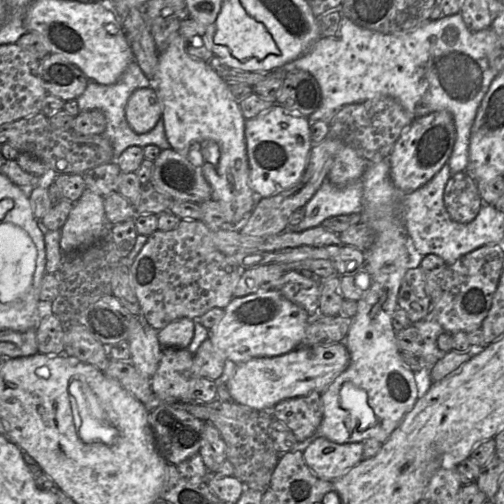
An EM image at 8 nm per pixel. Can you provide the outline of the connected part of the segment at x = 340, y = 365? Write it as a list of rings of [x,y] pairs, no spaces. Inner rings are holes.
[[[343,342],[330,345],[300,346],[291,352],[275,357],[254,358],[238,364],[234,373],[225,383],[231,400],[256,410],[270,410],[281,401],[307,396],[312,392],[323,393],[326,388],[346,369],[349,353]]]

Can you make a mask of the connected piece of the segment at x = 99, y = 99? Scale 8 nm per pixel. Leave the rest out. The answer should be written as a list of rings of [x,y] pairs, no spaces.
[[[134,60],[128,65],[117,82],[110,85],[104,85],[89,80],[85,91],[77,98],[80,112],[98,109],[105,115],[106,128],[100,135],[104,135],[113,147],[114,160],[112,162],[115,162],[116,159],[119,158],[120,155],[130,146],[139,146],[144,148],[147,145],[155,145],[161,150],[171,148],[165,135],[164,122],[162,118],[151,131],[145,134],[135,133],[127,122],[126,106],[130,96],[136,90],[148,87],[151,87],[151,80],[144,75],[138,63]]]

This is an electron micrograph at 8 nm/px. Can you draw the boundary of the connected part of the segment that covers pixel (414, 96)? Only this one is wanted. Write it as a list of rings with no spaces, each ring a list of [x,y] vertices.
[[[460,13],[427,21],[409,31],[391,34],[359,27],[343,16],[334,36],[320,37],[301,56],[275,69],[282,70],[280,74],[283,79],[286,72],[303,70],[317,81],[321,101],[318,108],[307,117],[309,122],[324,120],[328,124],[332,115],[340,108],[380,95],[393,97],[415,118],[436,111],[449,112],[454,120],[456,138],[447,164],[451,175],[454,175],[465,171],[468,166],[471,129],[480,103],[497,74],[489,64],[489,54],[497,39],[498,35],[491,27],[477,32],[471,31]]]

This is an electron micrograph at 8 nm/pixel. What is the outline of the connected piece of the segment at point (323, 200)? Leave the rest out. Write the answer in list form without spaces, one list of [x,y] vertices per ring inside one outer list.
[[[325,179],[304,206],[303,220],[293,227],[287,227],[286,232],[298,233],[320,226],[325,219],[332,216],[362,213],[362,202],[363,186],[361,180],[339,187]]]

